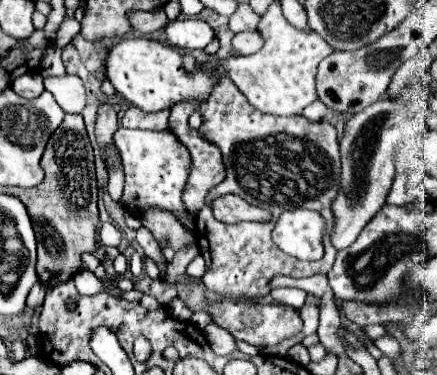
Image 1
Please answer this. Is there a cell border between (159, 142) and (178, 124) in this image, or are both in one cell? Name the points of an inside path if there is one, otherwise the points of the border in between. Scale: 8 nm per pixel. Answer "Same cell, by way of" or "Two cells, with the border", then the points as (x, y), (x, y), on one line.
Two cells, with the border (167, 128), (189, 149), (189, 152), (191, 153), (191, 173), (189, 174), (188, 182), (183, 192), (183, 200), (184, 203), (187, 205), (189, 215)

